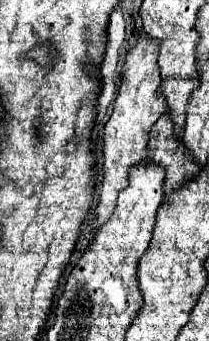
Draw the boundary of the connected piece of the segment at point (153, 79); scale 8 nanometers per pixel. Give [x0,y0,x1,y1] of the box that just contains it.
[93,33,167,231]

